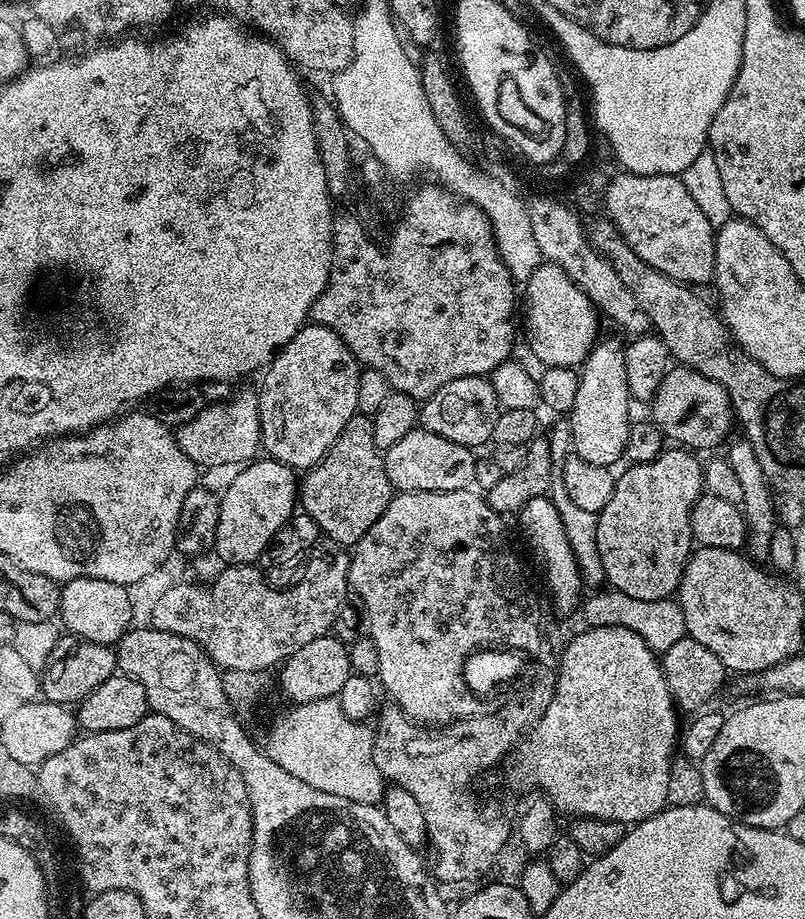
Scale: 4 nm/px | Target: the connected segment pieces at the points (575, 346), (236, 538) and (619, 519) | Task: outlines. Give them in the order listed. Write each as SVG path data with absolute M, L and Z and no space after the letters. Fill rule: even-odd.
M541 262L537 268L534 269L534 271L528 275L528 279L523 281L522 284L522 316L524 312L524 336L526 339L528 339L528 348L530 351L533 352L534 355L537 356L538 359L541 360L541 365L547 366L549 368L576 368L577 366L580 366L585 358L587 358L587 355L590 354L592 348L595 346L596 342L598 341L598 334L596 334L596 331L600 328L600 322L602 322L601 317L598 315L598 311L595 307L595 305L592 304L590 298L587 297L586 293L582 291L574 283L574 281L571 280L570 277L568 277L567 273L563 271L562 268L559 267L559 265L549 262Z
M257 458L243 465L237 472L240 473L229 482L228 489L220 496L220 521L214 545L214 556L224 560L220 562L228 566L255 565L256 559L267 553L268 543L274 538L278 526L285 524L294 514L294 509L298 504L298 476L293 469L271 458Z
M672 446L667 450L655 456L650 462L642 462L641 464L628 464L625 472L621 476L615 477L616 485L610 494L610 502L606 502L606 506L599 512L596 517L596 553L598 558L602 558L602 570L604 571L604 579L615 591L622 594L630 594L630 598L646 598L647 600L667 600L680 587L680 579L684 573L684 568L688 564L688 557L694 551L694 541L692 539L692 527L690 526L690 514L694 502L705 491L704 486L704 470L701 461L695 460L691 451L685 450L680 446Z

